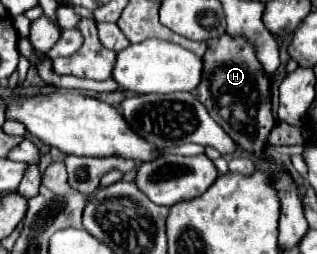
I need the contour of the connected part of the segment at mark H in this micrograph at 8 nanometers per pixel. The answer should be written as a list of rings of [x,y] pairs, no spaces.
[[[215,37],[207,41],[207,53],[203,55],[201,83],[193,95],[207,107],[209,115],[229,133],[229,137],[245,151],[261,155],[267,143],[267,135],[275,125],[271,113],[271,79],[255,57],[255,45],[245,37]]]

